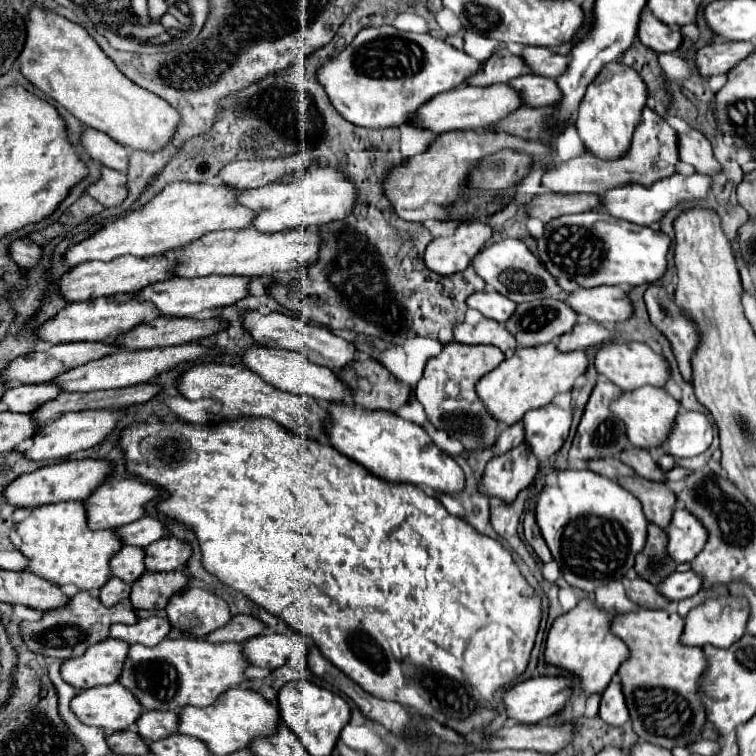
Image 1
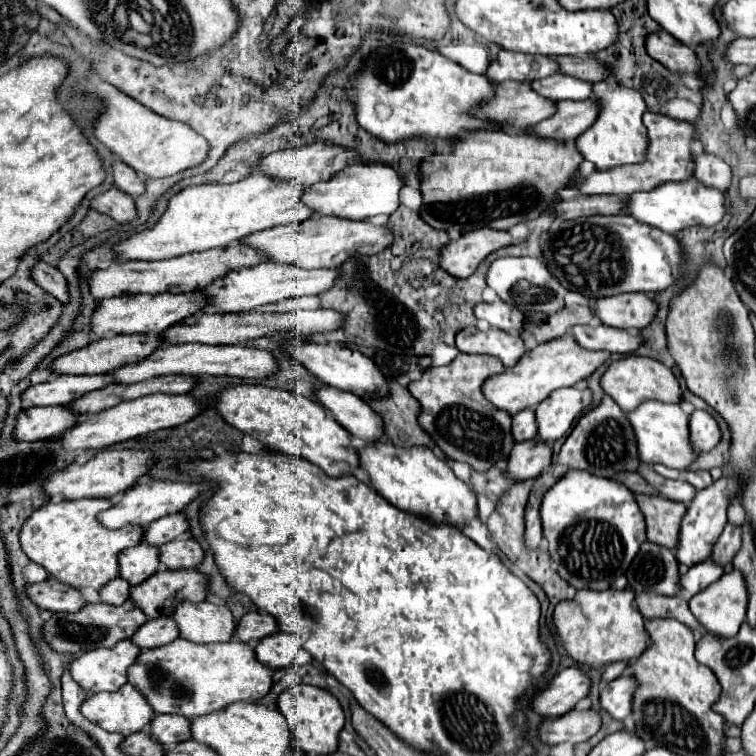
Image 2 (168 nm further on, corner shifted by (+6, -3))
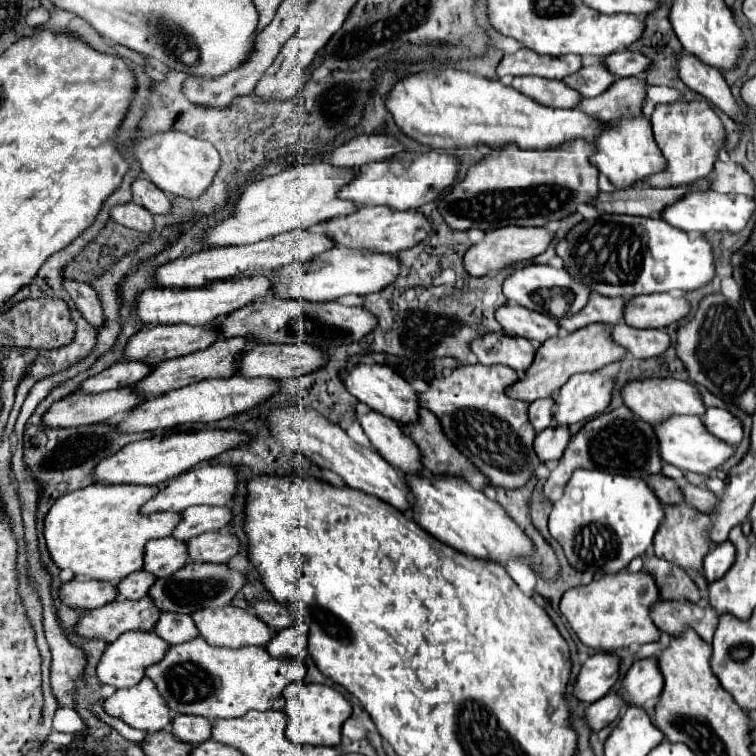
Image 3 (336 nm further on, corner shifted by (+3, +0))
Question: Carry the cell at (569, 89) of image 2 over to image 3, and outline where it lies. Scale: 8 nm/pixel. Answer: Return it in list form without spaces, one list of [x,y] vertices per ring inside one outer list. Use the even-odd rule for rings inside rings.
[[[592,64],[592,66],[580,68],[576,74],[570,74],[568,78],[564,78],[564,82],[568,82],[568,86],[572,86],[574,90],[580,90],[584,98],[594,98],[602,94],[614,80],[616,76],[612,76],[612,72],[608,72],[604,64]]]

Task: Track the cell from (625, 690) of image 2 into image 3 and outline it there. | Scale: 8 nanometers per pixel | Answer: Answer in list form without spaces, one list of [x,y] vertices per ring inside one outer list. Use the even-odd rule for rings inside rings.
[[[650,656],[650,658],[640,658],[632,664],[622,682],[620,692],[628,704],[644,704],[646,700],[650,700],[652,716],[660,700],[663,686],[664,678],[658,668],[658,660],[656,656]]]

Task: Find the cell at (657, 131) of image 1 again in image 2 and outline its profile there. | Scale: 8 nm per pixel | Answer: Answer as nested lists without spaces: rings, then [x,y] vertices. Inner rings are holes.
[[[647,111],[643,115],[643,123],[647,127],[647,155],[645,161],[635,163],[635,165],[623,165],[623,167],[615,167],[609,171],[593,171],[589,177],[585,177],[581,183],[571,183],[571,187],[579,189],[585,195],[629,195],[635,191],[649,191],[655,189],[657,185],[665,183],[665,181],[681,181],[681,179],[689,179],[693,175],[693,157],[691,157],[691,149],[689,143],[695,137],[693,135],[693,125],[685,123],[685,121],[677,121],[677,119],[669,119],[665,115],[659,113],[651,113]]]

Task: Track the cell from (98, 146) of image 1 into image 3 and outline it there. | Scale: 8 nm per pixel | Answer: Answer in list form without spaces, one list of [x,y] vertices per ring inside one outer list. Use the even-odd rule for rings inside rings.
[[[138,178],[132,184],[132,194],[134,202],[144,206],[150,214],[170,214],[172,210],[172,198],[146,178]]]

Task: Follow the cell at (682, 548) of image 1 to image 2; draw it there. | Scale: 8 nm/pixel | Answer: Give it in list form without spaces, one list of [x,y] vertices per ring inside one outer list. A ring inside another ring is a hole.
[[[721,477],[719,481],[715,481],[713,485],[709,485],[707,489],[699,491],[695,495],[695,499],[691,501],[691,505],[687,507],[685,517],[681,519],[681,531],[679,531],[679,543],[675,549],[675,557],[679,563],[685,563],[687,567],[701,563],[709,557],[713,543],[717,541],[717,537],[721,535],[725,523],[727,523],[727,503],[729,503],[729,495],[737,493],[739,489],[739,481],[731,479],[731,477]]]

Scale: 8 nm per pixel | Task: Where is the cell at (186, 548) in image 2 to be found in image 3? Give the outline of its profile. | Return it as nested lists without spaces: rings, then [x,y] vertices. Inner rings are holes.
[[[226,530],[220,532],[204,532],[192,540],[188,540],[190,560],[192,562],[216,562],[226,564],[232,556],[240,552],[240,540]]]

